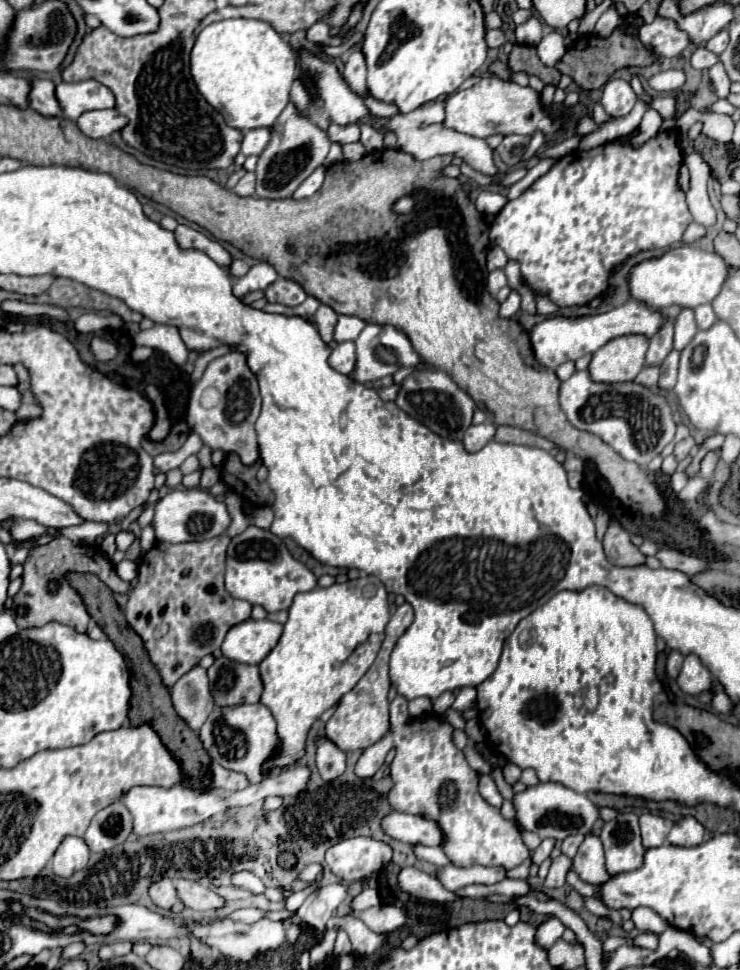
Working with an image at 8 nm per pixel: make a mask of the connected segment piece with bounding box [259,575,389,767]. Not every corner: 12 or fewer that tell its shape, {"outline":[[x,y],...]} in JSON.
{"outline":[[373,575],[293,597],[259,665],[287,767],[367,673],[389,623]]}

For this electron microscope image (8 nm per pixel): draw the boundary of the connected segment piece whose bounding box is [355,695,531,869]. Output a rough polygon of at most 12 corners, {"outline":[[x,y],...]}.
{"outline":[[409,719],[355,765],[373,777],[389,749],[401,813],[443,829],[455,867],[513,869],[531,857],[521,831],[479,793],[453,727]]}

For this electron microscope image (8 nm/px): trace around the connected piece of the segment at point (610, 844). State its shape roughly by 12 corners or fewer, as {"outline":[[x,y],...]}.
{"outline":[[635,813],[601,827],[609,875],[639,869],[645,847]]}

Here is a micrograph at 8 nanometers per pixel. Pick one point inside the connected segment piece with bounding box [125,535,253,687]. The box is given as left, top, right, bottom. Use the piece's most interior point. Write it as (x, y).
(180, 608)

